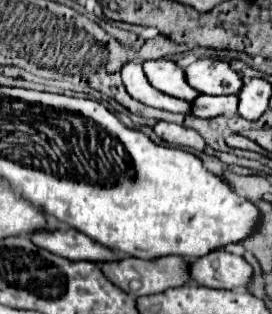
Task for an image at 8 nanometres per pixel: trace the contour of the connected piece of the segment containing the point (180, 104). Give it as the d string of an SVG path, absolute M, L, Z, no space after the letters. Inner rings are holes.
M128 61L128 65L124 65L124 69L120 69L122 73L122 81L126 85L126 91L138 99L140 103L148 105L148 107L156 107L156 109L164 109L164 111L172 111L172 113L190 113L190 103L170 97L166 93L160 93L158 89L154 89L150 85L150 81L146 79L144 71L142 71L142 63L140 61Z

